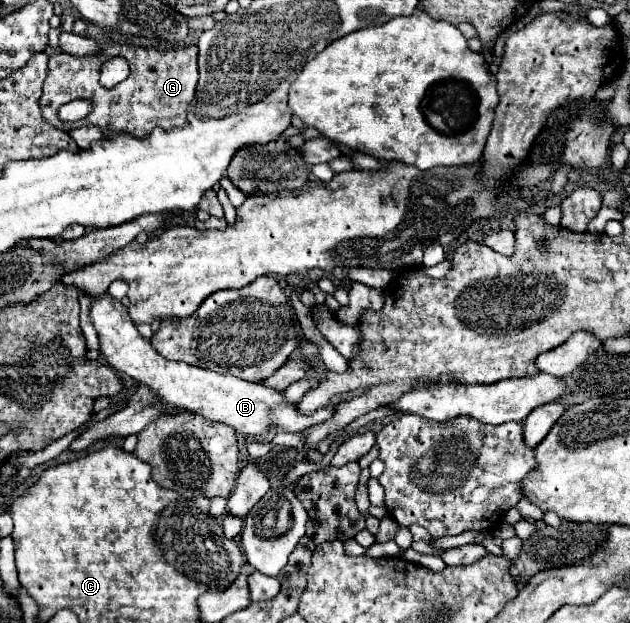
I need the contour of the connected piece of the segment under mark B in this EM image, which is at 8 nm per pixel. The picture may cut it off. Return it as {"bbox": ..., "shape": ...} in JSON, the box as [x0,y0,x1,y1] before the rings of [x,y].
{"bbox":[91,294,363,438],"shape":[[[103,294],[101,298],[95,298],[91,304],[91,320],[99,332],[99,342],[101,342],[101,352],[111,368],[117,372],[127,374],[139,384],[145,384],[151,392],[155,392],[165,404],[171,404],[179,410],[201,414],[203,418],[211,422],[223,422],[231,426],[235,432],[251,438],[259,438],[261,434],[267,432],[269,426],[279,426],[285,428],[285,432],[301,432],[307,430],[315,424],[321,424],[329,420],[335,414],[335,406],[347,398],[355,398],[363,394],[363,390],[353,390],[341,396],[331,398],[327,406],[323,406],[319,412],[313,414],[301,414],[297,404],[289,404],[285,400],[285,394],[279,390],[271,390],[269,386],[255,384],[255,382],[245,382],[239,380],[231,374],[219,374],[211,370],[203,370],[197,366],[189,366],[185,362],[169,362],[163,356],[155,352],[149,340],[145,340],[135,324],[129,318],[127,308],[111,298],[109,294]]]}

